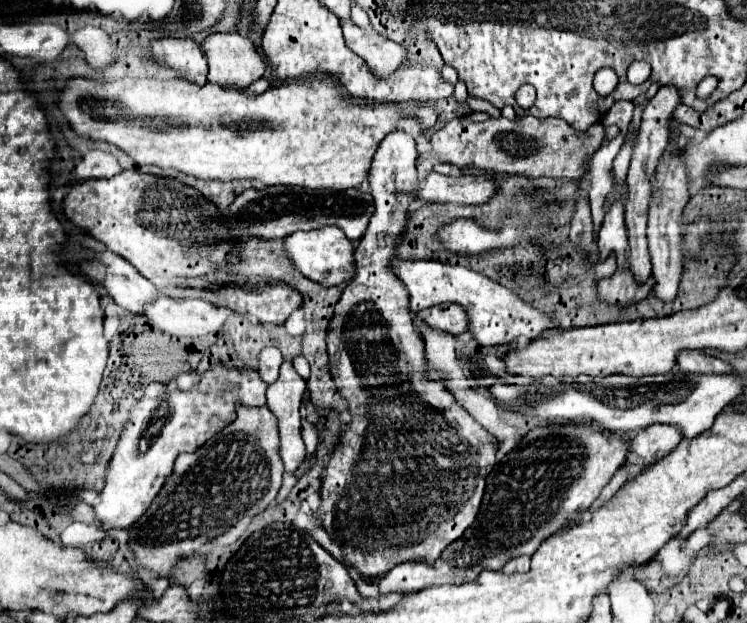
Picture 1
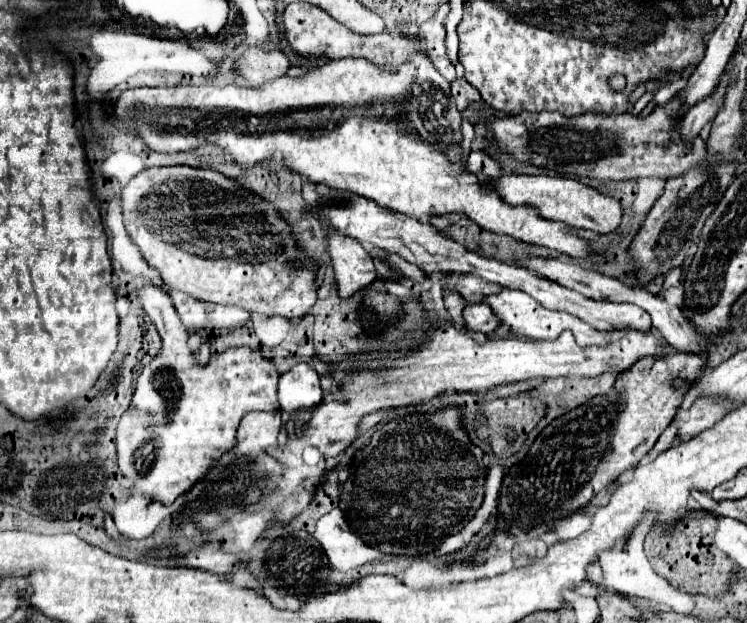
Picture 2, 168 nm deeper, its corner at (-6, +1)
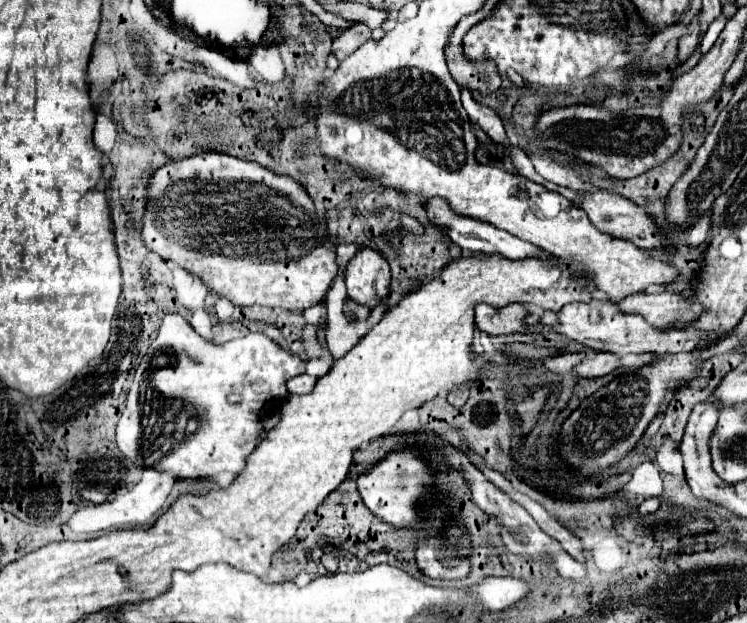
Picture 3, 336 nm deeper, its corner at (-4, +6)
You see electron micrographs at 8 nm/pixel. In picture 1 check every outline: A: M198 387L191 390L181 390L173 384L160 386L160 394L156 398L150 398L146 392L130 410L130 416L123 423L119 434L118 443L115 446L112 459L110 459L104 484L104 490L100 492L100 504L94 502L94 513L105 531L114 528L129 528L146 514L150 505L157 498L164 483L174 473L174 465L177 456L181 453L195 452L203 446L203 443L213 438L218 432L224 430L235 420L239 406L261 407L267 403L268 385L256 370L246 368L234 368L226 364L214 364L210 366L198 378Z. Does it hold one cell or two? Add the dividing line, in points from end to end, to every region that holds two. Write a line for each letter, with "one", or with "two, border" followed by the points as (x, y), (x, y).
A: one

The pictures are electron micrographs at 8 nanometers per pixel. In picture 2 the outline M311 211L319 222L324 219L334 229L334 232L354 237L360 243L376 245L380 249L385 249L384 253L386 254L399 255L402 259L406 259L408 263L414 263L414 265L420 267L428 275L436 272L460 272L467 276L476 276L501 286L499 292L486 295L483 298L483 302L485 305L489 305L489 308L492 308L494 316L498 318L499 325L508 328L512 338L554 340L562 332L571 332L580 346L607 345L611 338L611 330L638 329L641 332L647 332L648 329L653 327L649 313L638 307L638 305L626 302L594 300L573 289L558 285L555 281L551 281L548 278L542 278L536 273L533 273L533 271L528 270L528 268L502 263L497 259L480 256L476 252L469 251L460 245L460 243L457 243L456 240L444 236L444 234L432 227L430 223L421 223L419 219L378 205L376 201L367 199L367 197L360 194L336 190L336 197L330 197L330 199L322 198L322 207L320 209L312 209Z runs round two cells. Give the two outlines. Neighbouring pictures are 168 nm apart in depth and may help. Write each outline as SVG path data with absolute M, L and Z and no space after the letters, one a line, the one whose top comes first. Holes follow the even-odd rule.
M336 190L336 197L322 198L322 207L312 209L316 219L326 221L334 232L354 237L360 243L371 243L385 249L386 254L395 254L408 263L420 267L426 274L441 272L460 272L467 276L476 276L501 287L520 290L536 300L546 309L563 311L580 318L593 329L610 332L611 330L638 329L647 332L653 325L650 315L638 305L626 302L599 301L588 298L573 289L556 284L548 278L533 273L525 267L502 263L497 259L480 256L469 251L456 240L438 232L430 223L421 223L419 219L404 213L393 211L378 205L376 201L360 194Z
M501 287L499 292L486 295L483 302L485 305L489 305L489 308L492 308L494 316L498 318L499 325L508 328L512 338L554 340L562 332L571 332L580 346L607 345L611 338L610 332L593 329L591 325L584 323L580 318L570 315L570 313L546 309L526 293L520 292L520 290Z

